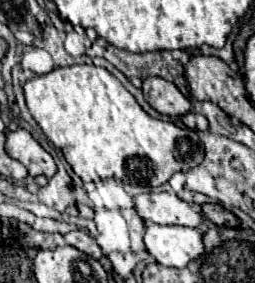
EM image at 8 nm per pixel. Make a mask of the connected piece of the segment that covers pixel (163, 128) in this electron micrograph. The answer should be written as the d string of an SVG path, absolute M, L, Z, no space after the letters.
M94 64L54 68L44 76L34 76L24 84L26 104L46 138L58 146L72 166L72 170L84 178L88 174L98 174L100 178L118 178L126 184L138 186L162 186L170 180L174 172L190 170L204 160L204 144L200 142L196 130L180 128L170 120L158 120L148 116L136 102L136 98L116 80L106 68L96 68Z

